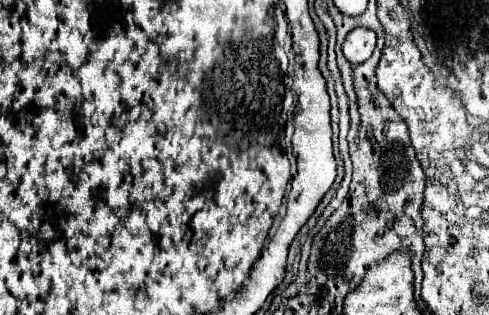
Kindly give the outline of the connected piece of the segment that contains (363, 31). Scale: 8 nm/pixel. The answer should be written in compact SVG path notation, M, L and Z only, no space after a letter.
M358 26L348 32L342 50L350 64L362 64L372 56L374 46L376 46L374 30L368 30L366 26Z

